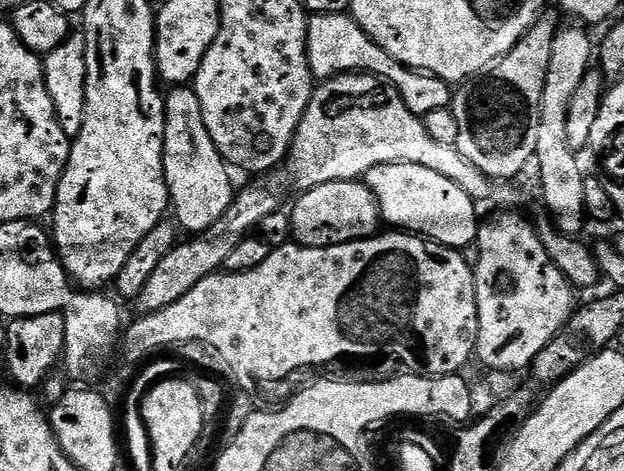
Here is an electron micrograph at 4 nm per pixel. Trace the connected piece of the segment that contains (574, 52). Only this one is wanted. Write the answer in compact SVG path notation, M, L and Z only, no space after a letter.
M567 24L556 30L549 52L549 72L545 72L545 88L541 92L541 124L537 124L537 148L534 165L539 165L539 186L543 189L546 213L555 227L568 236L582 235L583 218L588 217L585 204L585 171L579 167L576 155L569 148L566 125L569 104L581 84L585 72L593 66L593 44L584 27Z

